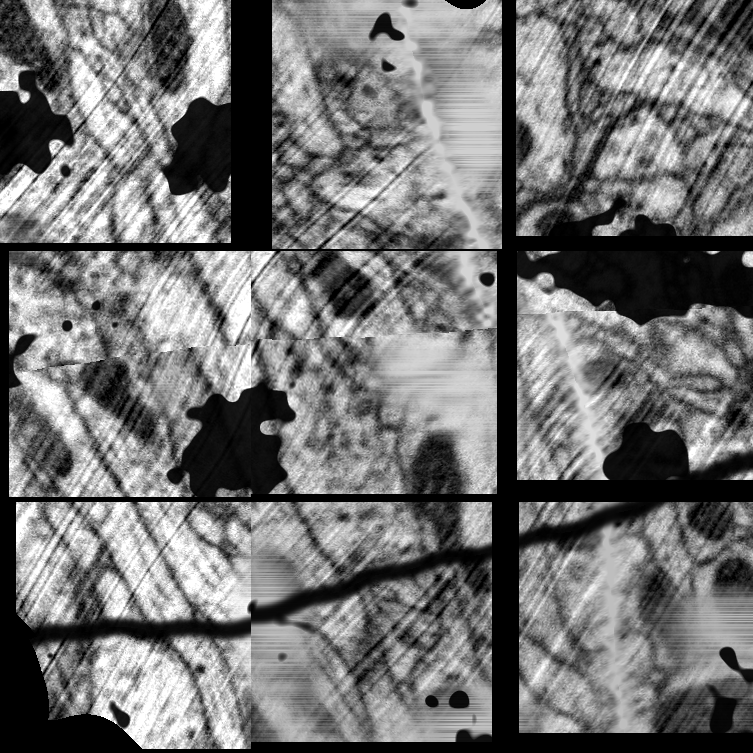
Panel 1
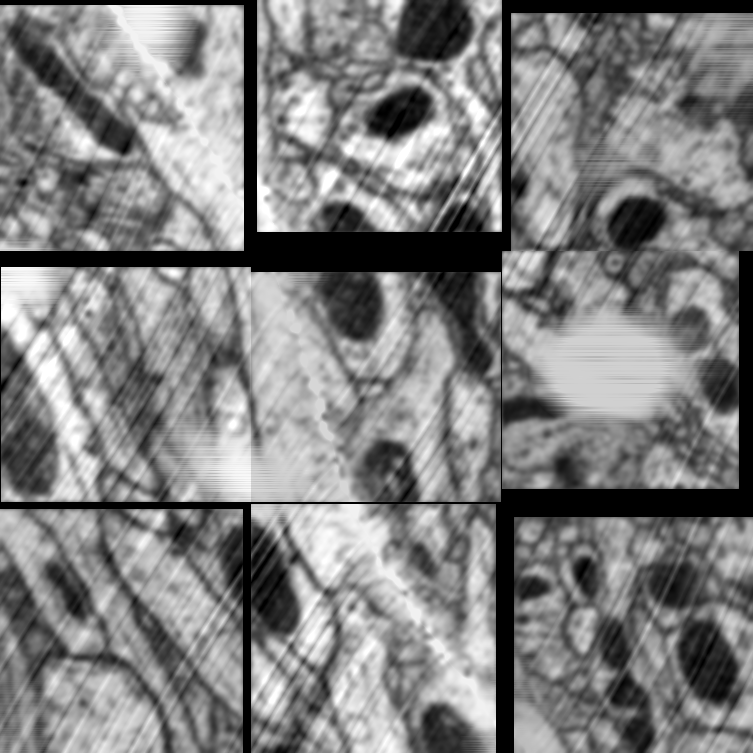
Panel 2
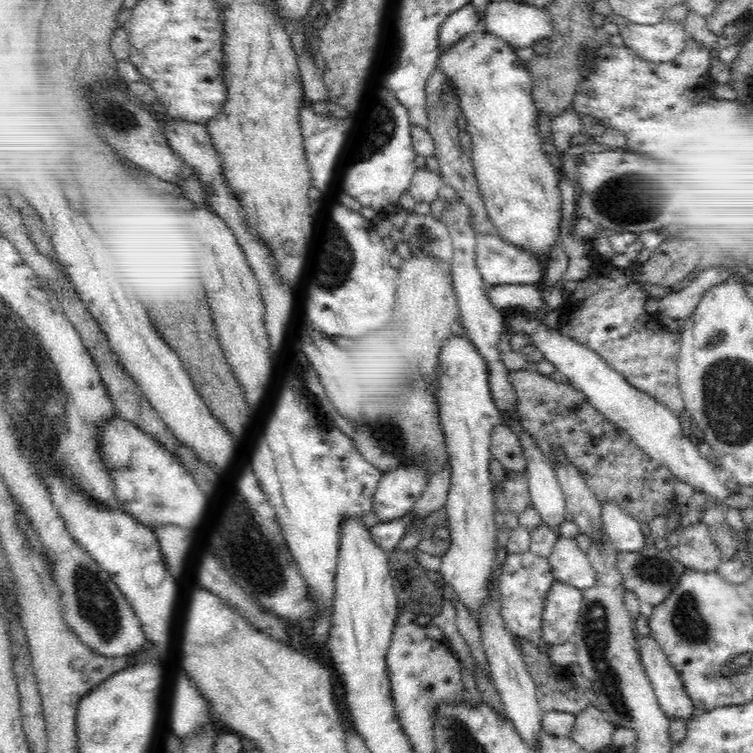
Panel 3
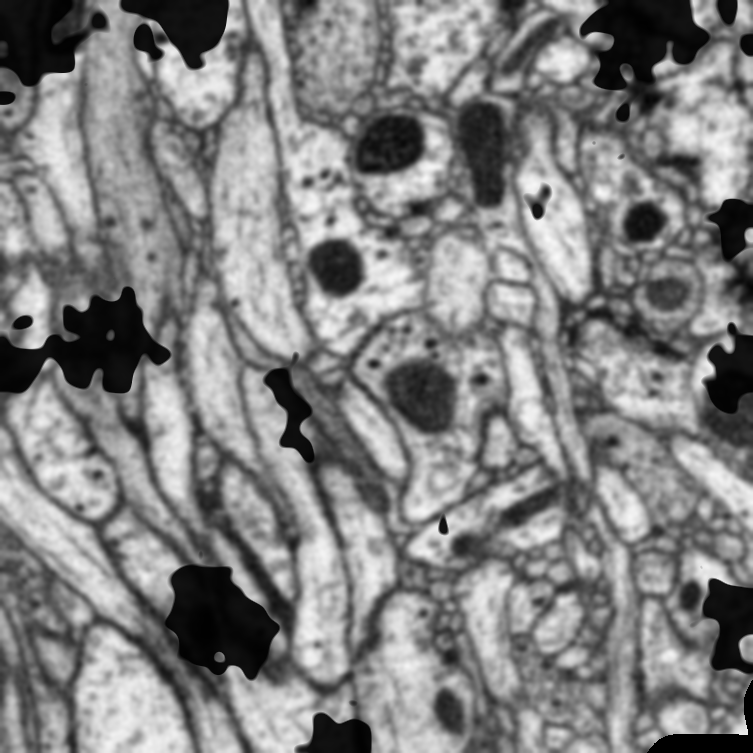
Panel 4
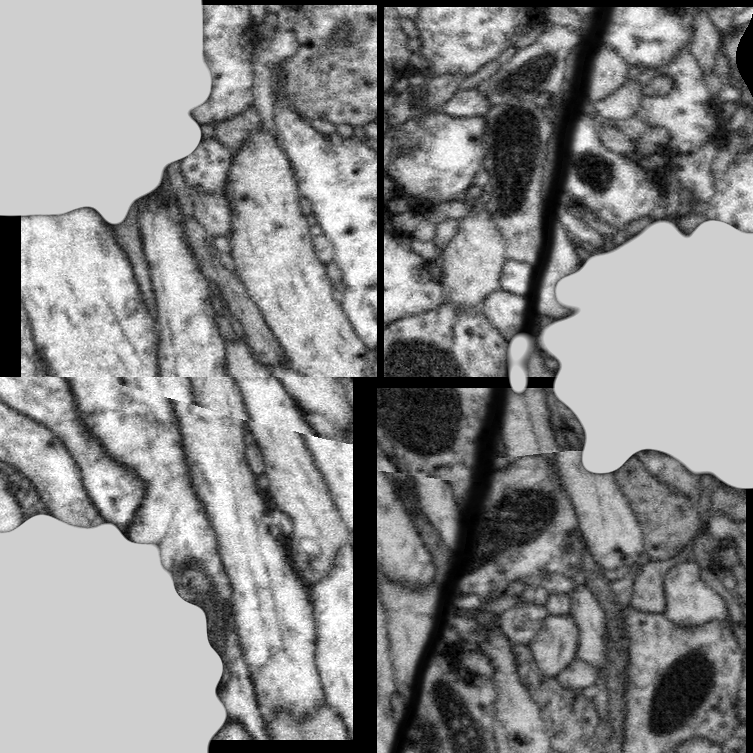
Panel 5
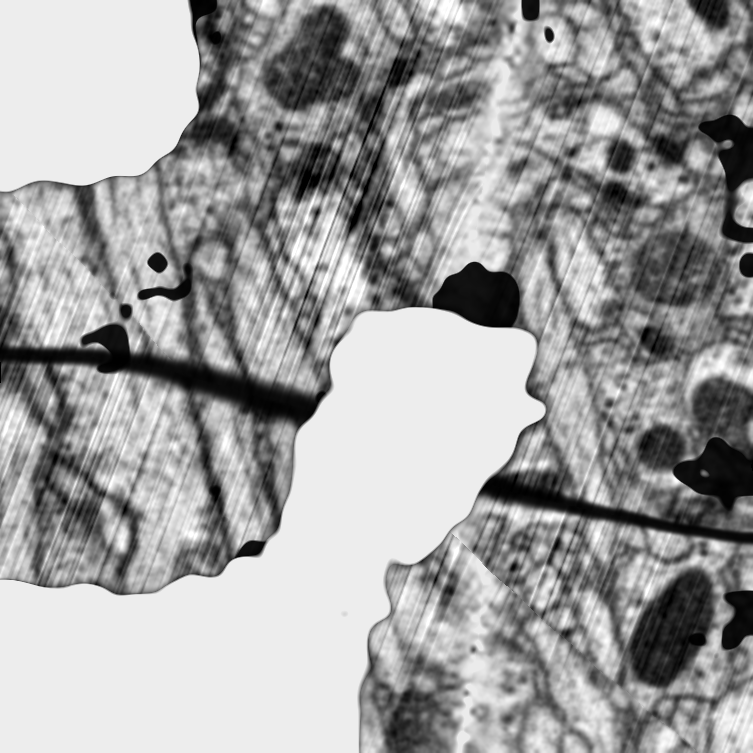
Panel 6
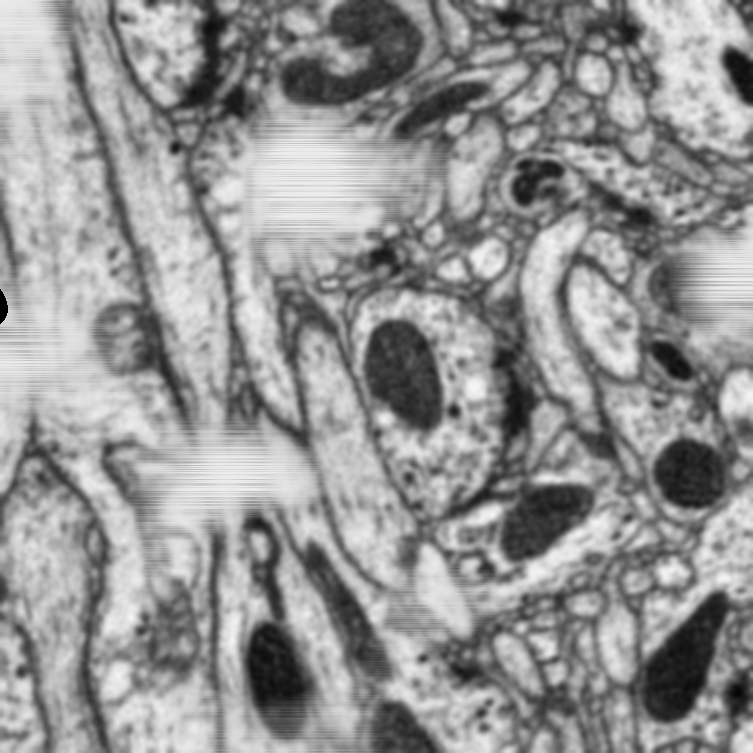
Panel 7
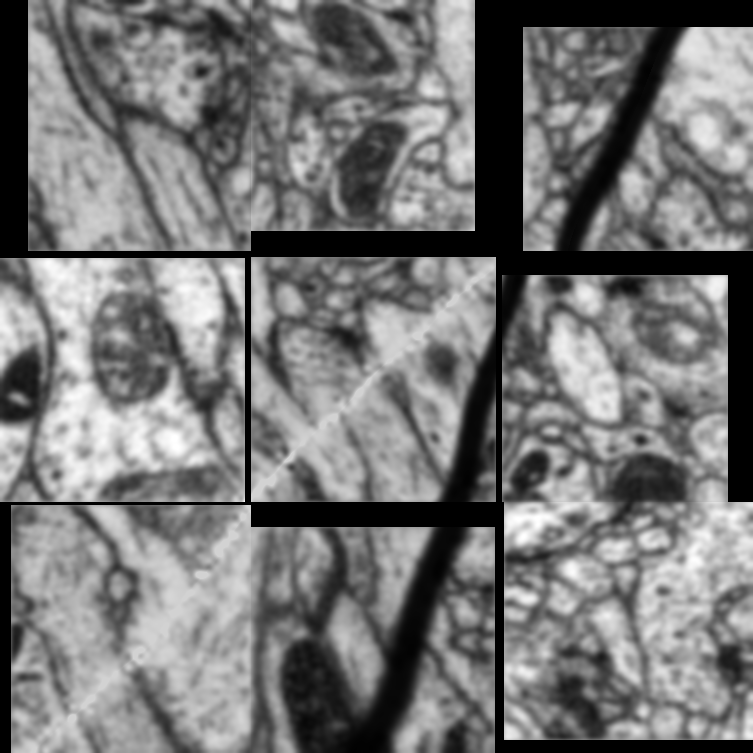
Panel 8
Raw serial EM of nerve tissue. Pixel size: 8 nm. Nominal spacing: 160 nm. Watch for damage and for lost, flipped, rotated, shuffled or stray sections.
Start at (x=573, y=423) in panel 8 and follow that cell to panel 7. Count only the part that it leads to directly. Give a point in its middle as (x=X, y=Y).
(x=549, y=416)

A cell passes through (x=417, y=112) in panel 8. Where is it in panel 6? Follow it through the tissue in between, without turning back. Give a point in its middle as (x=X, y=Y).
(x=475, y=89)

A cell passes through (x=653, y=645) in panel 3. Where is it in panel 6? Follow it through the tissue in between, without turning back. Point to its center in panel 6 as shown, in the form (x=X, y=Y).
(x=690, y=731)

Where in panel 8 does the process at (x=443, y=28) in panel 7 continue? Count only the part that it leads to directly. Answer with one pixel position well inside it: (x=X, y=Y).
(x=432, y=89)

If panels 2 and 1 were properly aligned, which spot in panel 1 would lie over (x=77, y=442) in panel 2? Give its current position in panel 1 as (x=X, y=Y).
(x=92, y=433)

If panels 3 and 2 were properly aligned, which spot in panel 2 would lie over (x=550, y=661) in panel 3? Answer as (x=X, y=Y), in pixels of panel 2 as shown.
(x=562, y=684)

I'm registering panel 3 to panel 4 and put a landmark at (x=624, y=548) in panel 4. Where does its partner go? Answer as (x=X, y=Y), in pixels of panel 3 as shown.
(x=608, y=546)

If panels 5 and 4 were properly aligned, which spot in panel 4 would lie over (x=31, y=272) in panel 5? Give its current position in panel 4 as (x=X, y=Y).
(x=54, y=258)

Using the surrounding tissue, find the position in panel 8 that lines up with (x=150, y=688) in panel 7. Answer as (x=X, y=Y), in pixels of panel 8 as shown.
(x=193, y=678)

